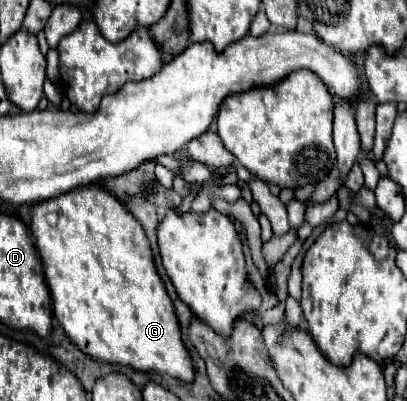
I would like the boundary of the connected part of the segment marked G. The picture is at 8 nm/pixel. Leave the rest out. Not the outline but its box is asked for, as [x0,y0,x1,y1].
[32,186,194,382]

